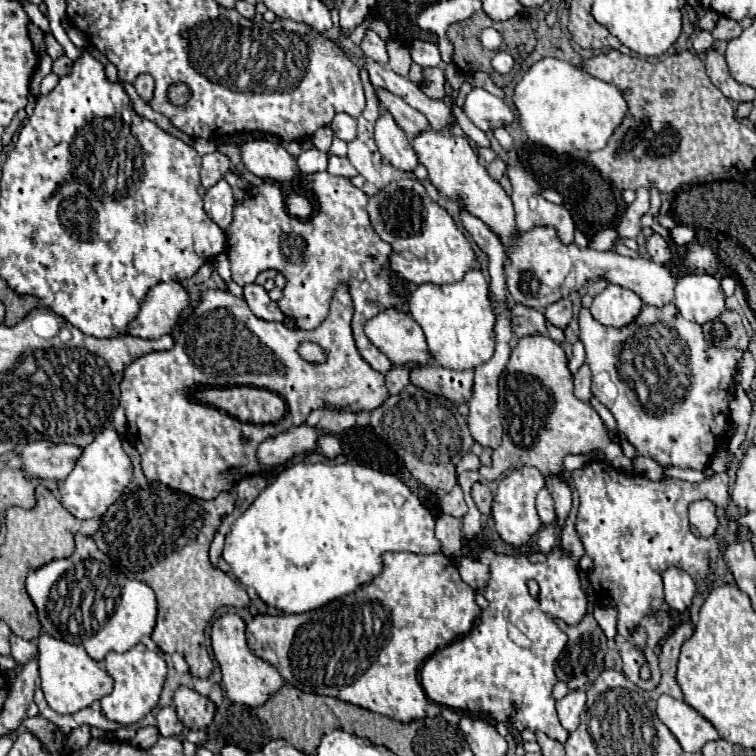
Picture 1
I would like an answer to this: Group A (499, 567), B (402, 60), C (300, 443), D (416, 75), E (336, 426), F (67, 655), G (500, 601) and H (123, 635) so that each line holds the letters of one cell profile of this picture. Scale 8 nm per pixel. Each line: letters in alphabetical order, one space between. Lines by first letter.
A G
B
C
D
E
F
H

